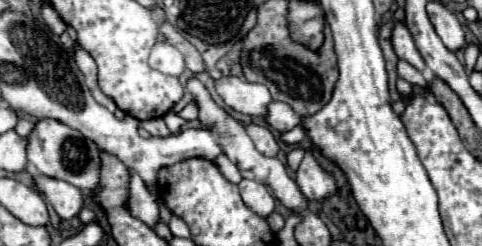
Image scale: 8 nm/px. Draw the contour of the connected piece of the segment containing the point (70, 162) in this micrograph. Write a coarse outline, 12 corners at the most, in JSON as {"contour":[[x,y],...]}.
{"contour":[[57,119],[29,135],[27,161],[39,175],[93,193],[101,153]]}

